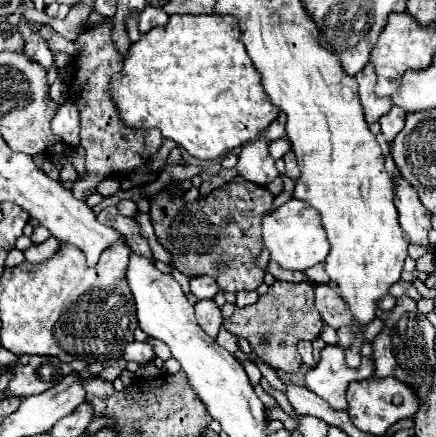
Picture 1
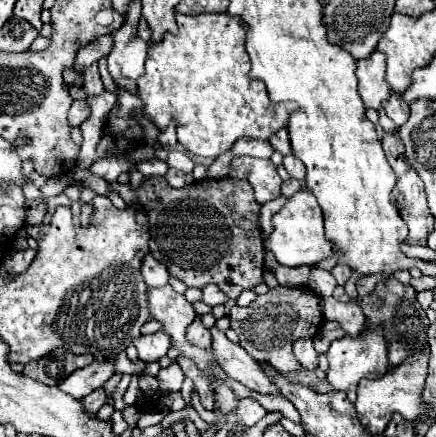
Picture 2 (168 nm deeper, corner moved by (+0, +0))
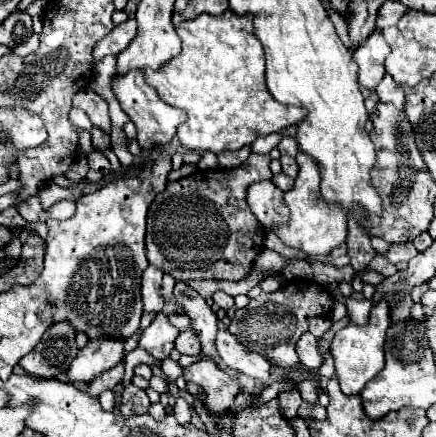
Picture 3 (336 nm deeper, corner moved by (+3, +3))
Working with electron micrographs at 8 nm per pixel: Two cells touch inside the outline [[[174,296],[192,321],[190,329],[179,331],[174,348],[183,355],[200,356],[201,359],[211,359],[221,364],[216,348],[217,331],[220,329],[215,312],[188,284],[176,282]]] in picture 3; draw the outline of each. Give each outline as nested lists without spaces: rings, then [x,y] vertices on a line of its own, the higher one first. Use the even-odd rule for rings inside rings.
[[[176,282],[174,286],[176,301],[183,305],[184,314],[190,316],[191,329],[201,341],[201,359],[211,359],[221,364],[217,353],[216,337],[219,331],[218,319],[199,293],[188,284]]]
[[[191,328],[179,331],[177,339],[174,340],[174,348],[181,354],[188,354],[188,356],[200,356],[202,351],[198,334]]]

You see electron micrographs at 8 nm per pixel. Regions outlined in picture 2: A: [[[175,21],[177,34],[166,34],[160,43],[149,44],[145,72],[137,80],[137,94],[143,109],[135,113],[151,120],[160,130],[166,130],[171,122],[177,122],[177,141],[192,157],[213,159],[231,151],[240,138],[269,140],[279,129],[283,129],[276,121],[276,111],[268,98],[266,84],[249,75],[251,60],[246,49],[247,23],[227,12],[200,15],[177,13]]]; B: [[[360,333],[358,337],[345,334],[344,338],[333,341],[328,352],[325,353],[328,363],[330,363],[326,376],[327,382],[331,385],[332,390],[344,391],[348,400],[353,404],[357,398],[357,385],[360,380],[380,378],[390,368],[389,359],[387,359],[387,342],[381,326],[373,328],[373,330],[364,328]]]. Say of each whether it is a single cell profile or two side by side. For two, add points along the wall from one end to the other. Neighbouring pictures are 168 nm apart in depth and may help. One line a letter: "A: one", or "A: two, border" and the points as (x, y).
A: one
B: one

